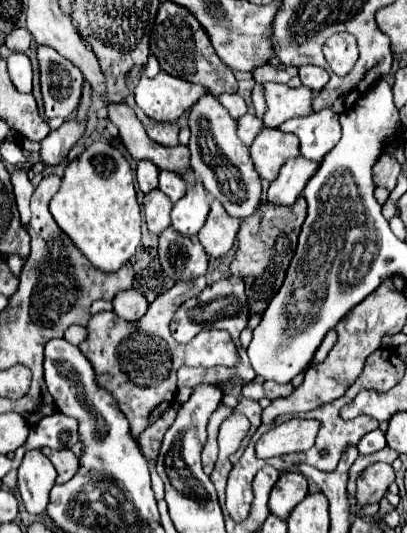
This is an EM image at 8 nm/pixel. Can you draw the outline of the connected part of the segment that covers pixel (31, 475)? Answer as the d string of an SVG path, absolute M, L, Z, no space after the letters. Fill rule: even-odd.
M40 449L26 451L24 461L18 467L18 491L28 513L40 515L46 511L54 483L56 469L50 465L50 459Z

